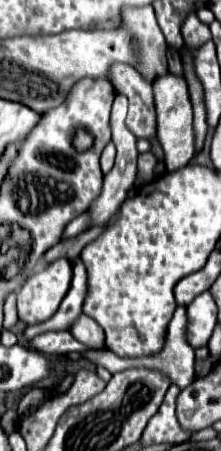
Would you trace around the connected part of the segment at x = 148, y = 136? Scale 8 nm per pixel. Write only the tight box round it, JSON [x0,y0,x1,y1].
[112,64,158,142]

